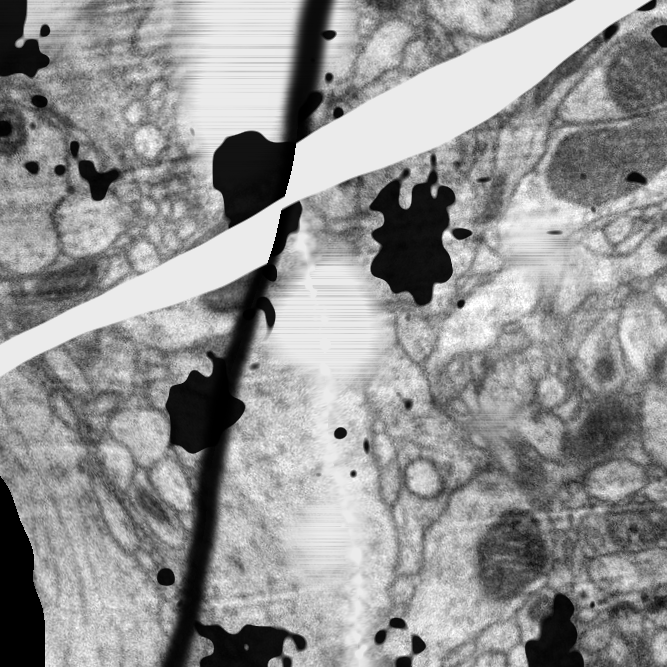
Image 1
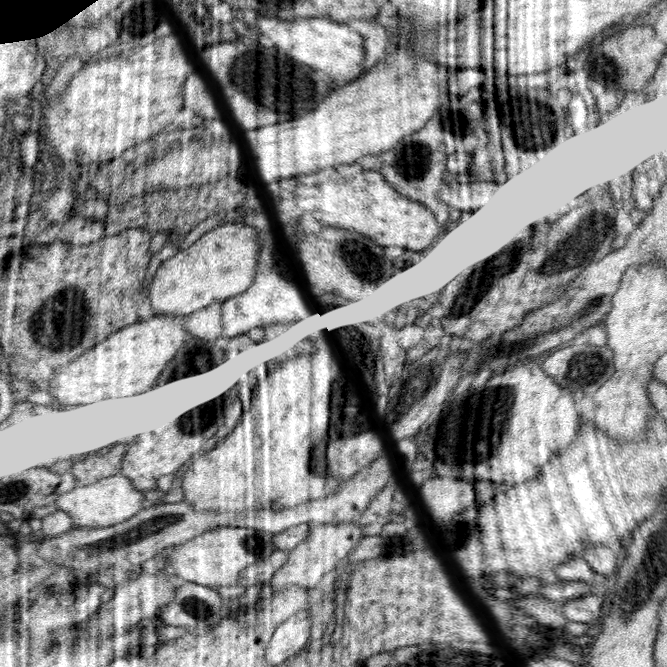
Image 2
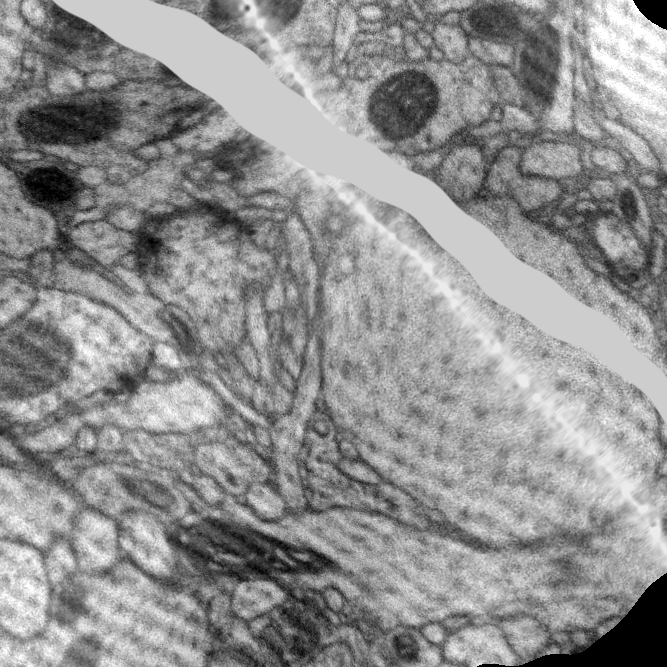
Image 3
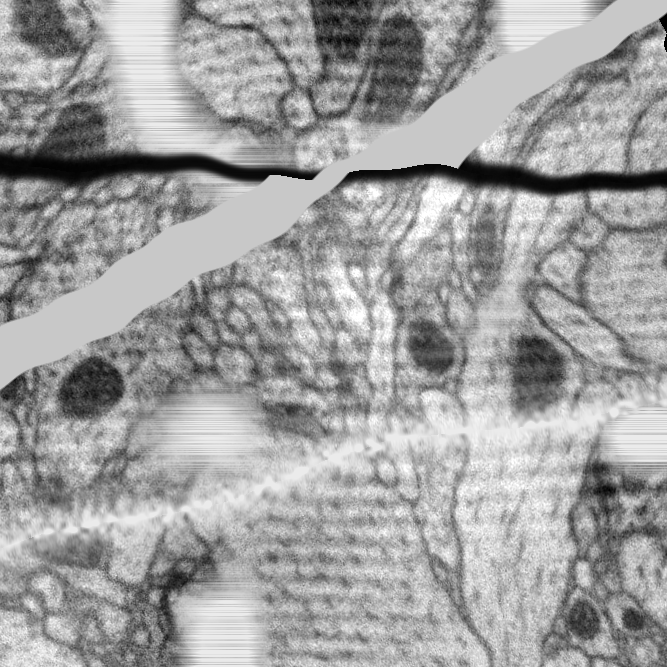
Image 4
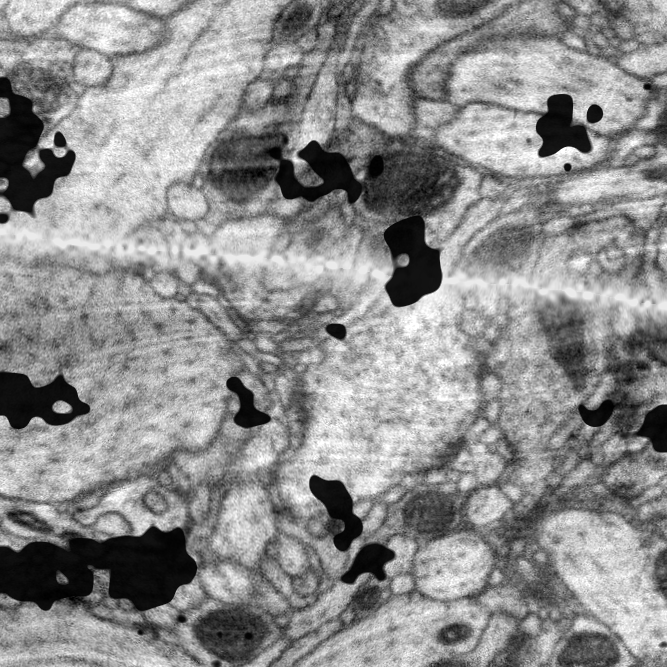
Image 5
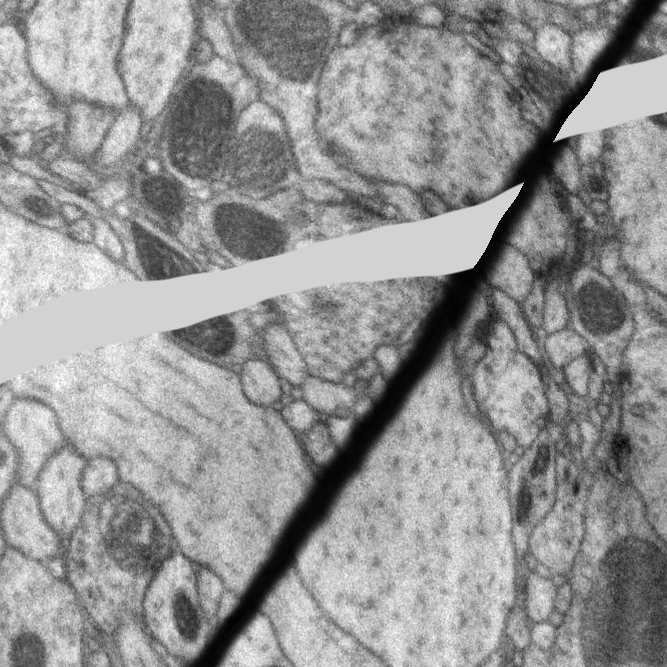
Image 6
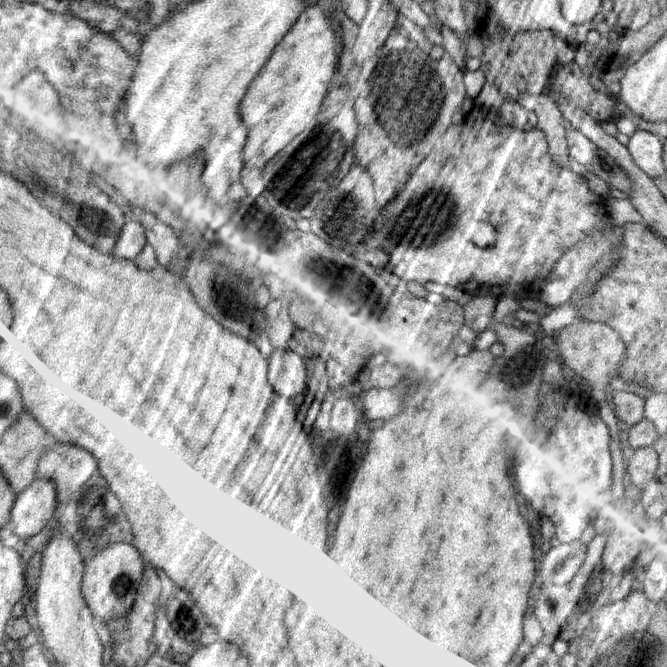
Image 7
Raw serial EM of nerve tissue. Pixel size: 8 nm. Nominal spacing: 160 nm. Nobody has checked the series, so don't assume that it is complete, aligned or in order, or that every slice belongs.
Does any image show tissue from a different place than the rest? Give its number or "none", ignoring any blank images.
2

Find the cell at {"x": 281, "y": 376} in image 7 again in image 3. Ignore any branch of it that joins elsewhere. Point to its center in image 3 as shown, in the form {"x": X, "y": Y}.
{"x": 264, "y": 502}

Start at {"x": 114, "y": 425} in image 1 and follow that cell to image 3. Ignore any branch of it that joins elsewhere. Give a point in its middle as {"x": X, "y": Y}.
{"x": 553, "y": 161}

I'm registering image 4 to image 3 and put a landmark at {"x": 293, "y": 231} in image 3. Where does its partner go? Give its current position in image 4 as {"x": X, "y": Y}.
{"x": 226, "y": 356}

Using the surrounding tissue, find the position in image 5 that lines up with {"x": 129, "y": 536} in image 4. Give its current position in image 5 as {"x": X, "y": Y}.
{"x": 237, "y": 539}

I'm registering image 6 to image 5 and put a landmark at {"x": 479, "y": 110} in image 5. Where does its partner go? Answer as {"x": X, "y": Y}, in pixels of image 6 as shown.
{"x": 124, "y": 67}

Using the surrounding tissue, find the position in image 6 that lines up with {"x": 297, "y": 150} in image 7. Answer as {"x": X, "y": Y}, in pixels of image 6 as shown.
{"x": 185, "y": 107}

